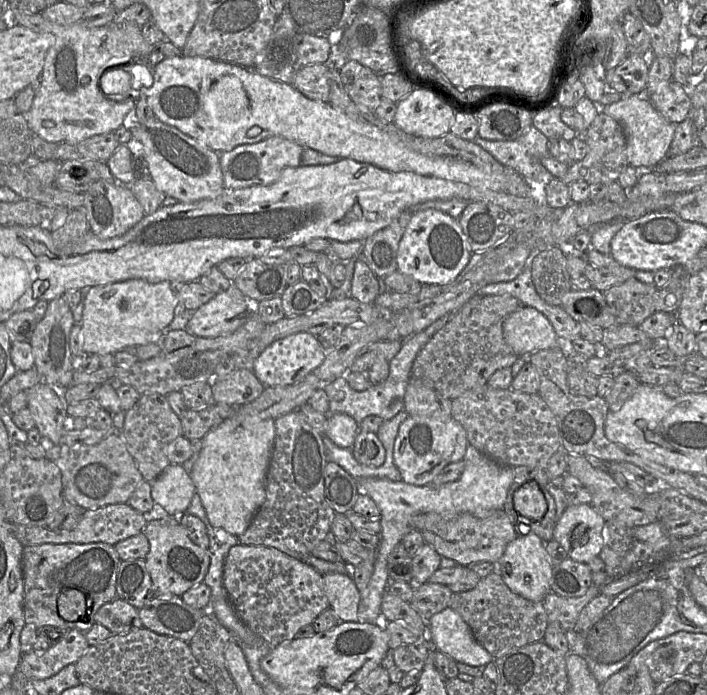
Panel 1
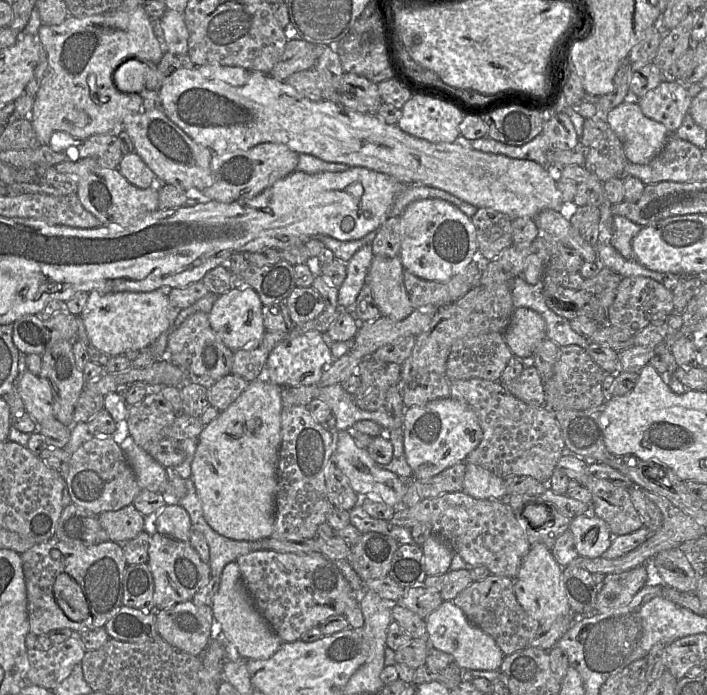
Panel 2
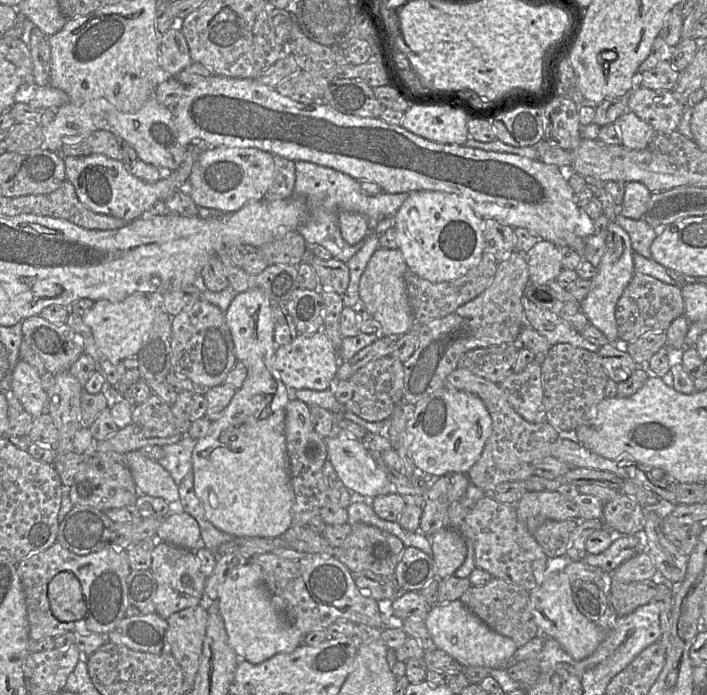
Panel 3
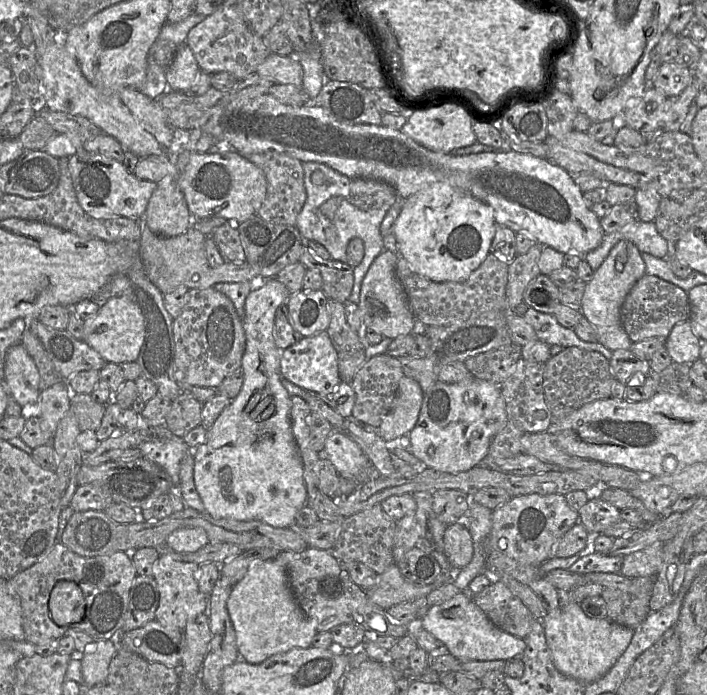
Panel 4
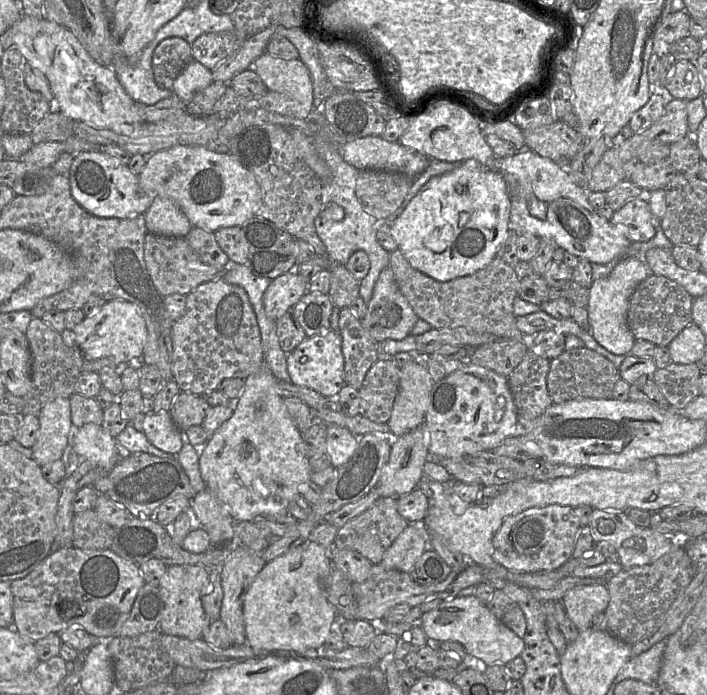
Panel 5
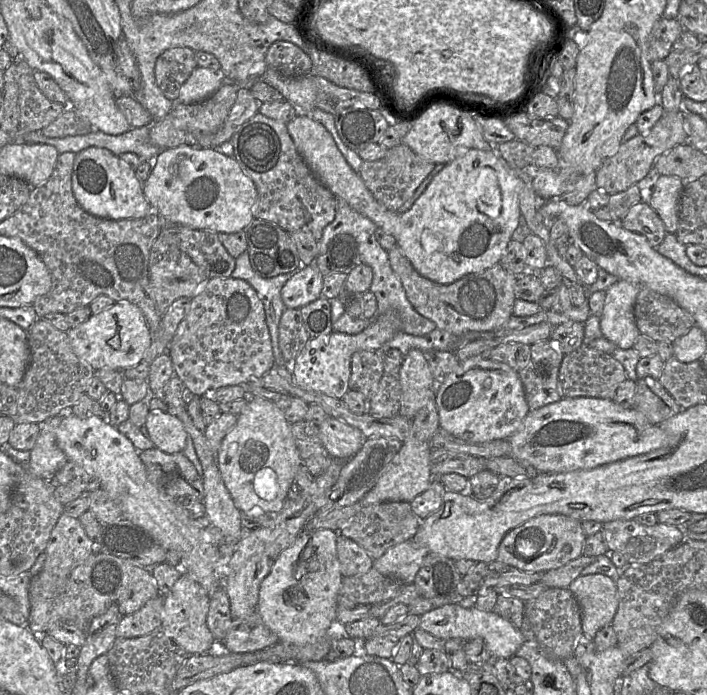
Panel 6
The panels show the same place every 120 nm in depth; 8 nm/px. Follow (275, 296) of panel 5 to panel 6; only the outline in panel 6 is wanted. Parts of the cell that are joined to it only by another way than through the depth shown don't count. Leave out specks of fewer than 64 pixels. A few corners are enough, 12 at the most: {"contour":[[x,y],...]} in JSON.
{"contour":[[312,263],[281,289],[286,308],[321,296],[324,276]]}

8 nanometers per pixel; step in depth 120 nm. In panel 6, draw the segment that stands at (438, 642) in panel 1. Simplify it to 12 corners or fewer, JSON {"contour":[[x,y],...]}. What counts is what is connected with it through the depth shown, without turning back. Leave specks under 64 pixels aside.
{"contour":[[445,604],[419,628],[443,640],[482,638],[494,659],[510,659],[521,631],[494,611]]}

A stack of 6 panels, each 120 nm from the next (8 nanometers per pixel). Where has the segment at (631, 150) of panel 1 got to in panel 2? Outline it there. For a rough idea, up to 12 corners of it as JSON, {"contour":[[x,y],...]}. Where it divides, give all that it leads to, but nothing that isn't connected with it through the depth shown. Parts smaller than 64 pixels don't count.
{"contour":[[633,98],[606,121],[628,162],[650,162],[670,136]]}

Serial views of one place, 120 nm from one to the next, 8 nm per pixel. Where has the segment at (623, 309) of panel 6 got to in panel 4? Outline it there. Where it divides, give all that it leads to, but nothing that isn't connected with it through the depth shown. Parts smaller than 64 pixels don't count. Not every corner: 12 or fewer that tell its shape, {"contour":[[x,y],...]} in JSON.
{"contour":[[632,242],[612,247],[586,283],[580,311],[611,351],[632,344],[620,310],[645,274]]}

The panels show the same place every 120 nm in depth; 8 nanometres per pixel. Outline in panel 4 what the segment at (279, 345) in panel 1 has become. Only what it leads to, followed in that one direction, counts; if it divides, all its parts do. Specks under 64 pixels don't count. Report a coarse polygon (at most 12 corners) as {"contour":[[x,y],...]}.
{"contour":[[326,331],[281,351],[280,373],[331,396],[338,356]]}

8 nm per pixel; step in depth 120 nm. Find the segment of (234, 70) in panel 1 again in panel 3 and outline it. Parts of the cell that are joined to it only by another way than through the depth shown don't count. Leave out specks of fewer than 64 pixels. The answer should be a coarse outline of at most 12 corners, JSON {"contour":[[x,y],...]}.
{"contour":[[212,75],[180,142],[256,148],[442,191],[558,246],[581,225],[567,170],[443,144],[380,118]]}

